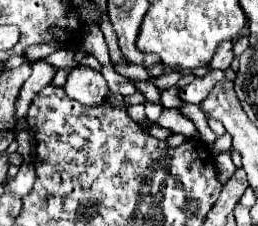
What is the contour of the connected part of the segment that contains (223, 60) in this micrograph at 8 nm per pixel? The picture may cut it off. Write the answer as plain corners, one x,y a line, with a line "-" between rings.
227,40
227,42
221,42
217,46
213,62
209,62
209,66
211,68
219,68
219,70
227,70
231,62
233,62
233,42

